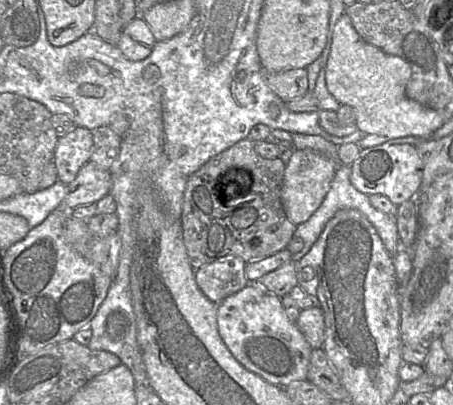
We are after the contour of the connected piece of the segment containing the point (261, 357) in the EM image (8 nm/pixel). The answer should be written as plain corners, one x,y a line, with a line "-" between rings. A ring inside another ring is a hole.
249,282
243,289
226,297
217,305
217,324
223,342
247,370
277,386
307,380
313,348
296,323
288,318
281,297
267,292
257,283

